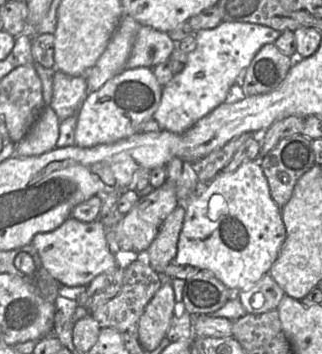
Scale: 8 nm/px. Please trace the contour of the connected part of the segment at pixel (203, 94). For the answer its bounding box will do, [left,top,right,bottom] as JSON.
[153,21,281,134]

